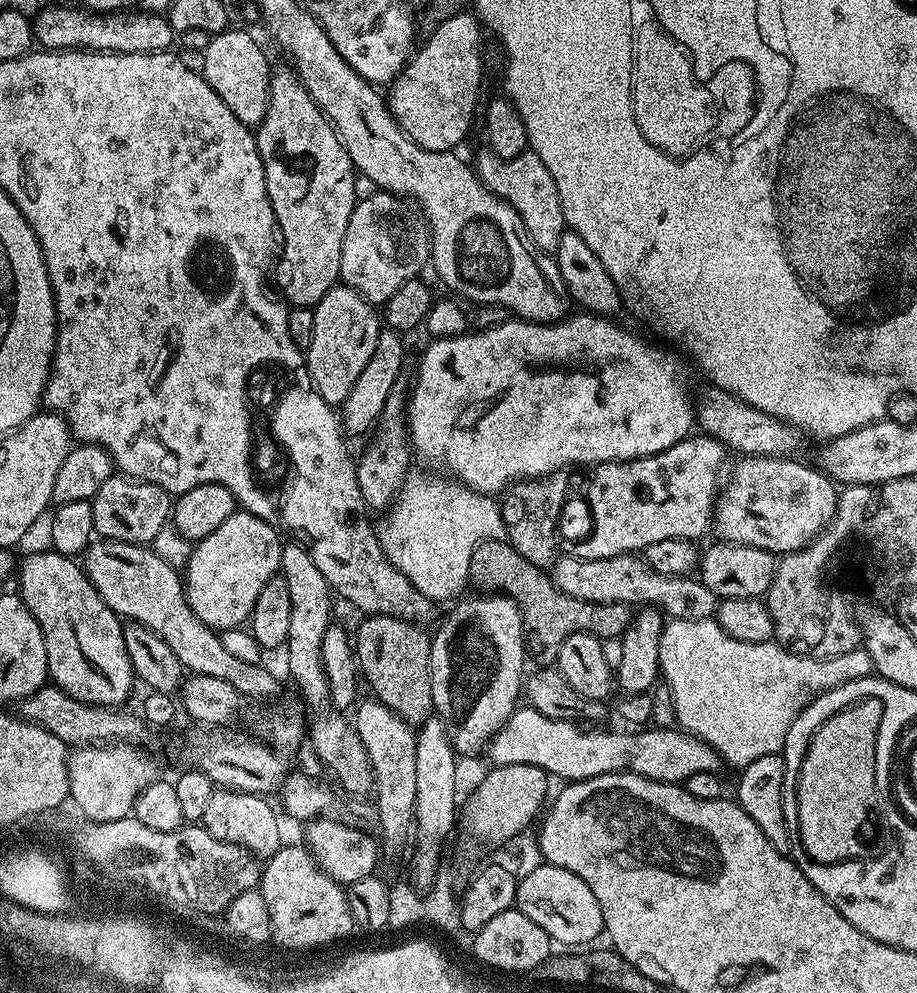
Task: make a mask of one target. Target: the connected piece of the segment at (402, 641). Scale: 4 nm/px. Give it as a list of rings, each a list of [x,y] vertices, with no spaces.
[[[368,616],[354,632],[354,659],[359,675],[372,687],[371,695],[398,714],[407,724],[419,726],[433,715],[432,671],[430,654],[432,641],[419,624],[402,622],[389,616]]]

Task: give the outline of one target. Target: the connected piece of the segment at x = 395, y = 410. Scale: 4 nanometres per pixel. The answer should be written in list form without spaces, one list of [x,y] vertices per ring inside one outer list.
[[[396,387],[386,398],[384,415],[380,417],[374,431],[371,433],[368,445],[364,448],[364,454],[357,459],[356,477],[359,489],[362,490],[362,498],[367,502],[371,511],[387,511],[399,496],[405,478],[411,469],[410,458],[414,456],[414,449],[408,435],[406,423],[406,392],[403,387]]]

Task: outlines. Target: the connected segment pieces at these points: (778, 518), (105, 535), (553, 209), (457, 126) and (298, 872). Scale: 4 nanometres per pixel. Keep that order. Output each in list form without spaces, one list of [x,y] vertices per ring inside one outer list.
[[[749,456],[741,459],[741,464],[732,472],[728,489],[716,497],[714,532],[721,541],[729,544],[745,544],[761,548],[773,554],[797,552],[811,544],[829,524],[836,513],[838,488],[819,467],[799,464],[796,458],[782,456]]]
[[[114,474],[102,482],[102,490],[91,499],[94,510],[94,533],[108,542],[151,545],[152,539],[169,523],[173,497],[165,488],[145,480],[133,480],[123,474]]]
[[[484,150],[474,163],[474,171],[495,196],[506,201],[522,218],[528,237],[536,243],[541,253],[555,253],[566,225],[562,202],[558,198],[558,186],[554,186],[554,178],[550,170],[546,170],[542,158],[538,158],[538,154],[531,150],[518,154],[518,158],[506,158],[491,150]]]
[[[465,10],[431,30],[432,37],[415,49],[400,75],[392,81],[392,93],[387,93],[386,103],[397,124],[418,146],[450,152],[457,147],[455,144],[463,142],[476,112],[480,79],[484,76],[484,60],[480,57],[482,24],[471,11]]]
[[[285,843],[274,855],[267,857],[260,874],[258,890],[266,902],[270,914],[272,940],[284,948],[320,948],[332,944],[343,936],[354,932],[347,891],[335,880],[327,876],[316,864],[311,851],[303,843]]]

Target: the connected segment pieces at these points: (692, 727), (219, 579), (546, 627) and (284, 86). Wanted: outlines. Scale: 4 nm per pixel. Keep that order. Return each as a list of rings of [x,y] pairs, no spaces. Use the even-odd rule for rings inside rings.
[[[715,618],[706,620],[669,619],[664,625],[660,643],[660,670],[662,680],[672,687],[672,708],[676,711],[675,723],[691,736],[706,741],[720,755],[725,765],[733,764],[742,770],[766,754],[784,751],[787,731],[796,721],[796,715],[805,704],[822,692],[842,686],[851,680],[861,680],[873,675],[870,654],[863,647],[834,658],[816,660],[812,656],[795,656],[787,648],[775,643],[755,644],[730,638]]]
[[[233,514],[206,538],[195,541],[192,557],[188,560],[188,576],[186,572],[186,591],[188,604],[198,614],[203,624],[213,630],[239,628],[251,617],[254,604],[258,602],[258,594],[262,594],[262,586],[270,582],[270,578],[280,570],[280,550],[282,540],[276,537],[277,529],[267,524],[262,518],[251,514]]]
[[[507,539],[487,540],[482,542],[470,554],[470,570],[468,579],[471,587],[481,588],[484,594],[503,594],[515,604],[524,623],[526,652],[540,666],[548,666],[555,661],[560,652],[562,642],[570,638],[570,634],[588,632],[591,636],[605,642],[615,641],[623,637],[634,615],[627,604],[595,604],[578,598],[570,598],[552,583],[551,575],[545,569],[534,566],[514,550]]]
[[[273,71],[268,109],[254,135],[266,174],[268,197],[276,209],[279,235],[288,236],[284,240],[284,288],[288,292],[297,292],[305,305],[315,306],[340,280],[342,242],[358,199],[358,173],[323,110],[312,101],[295,71],[287,71]]]

